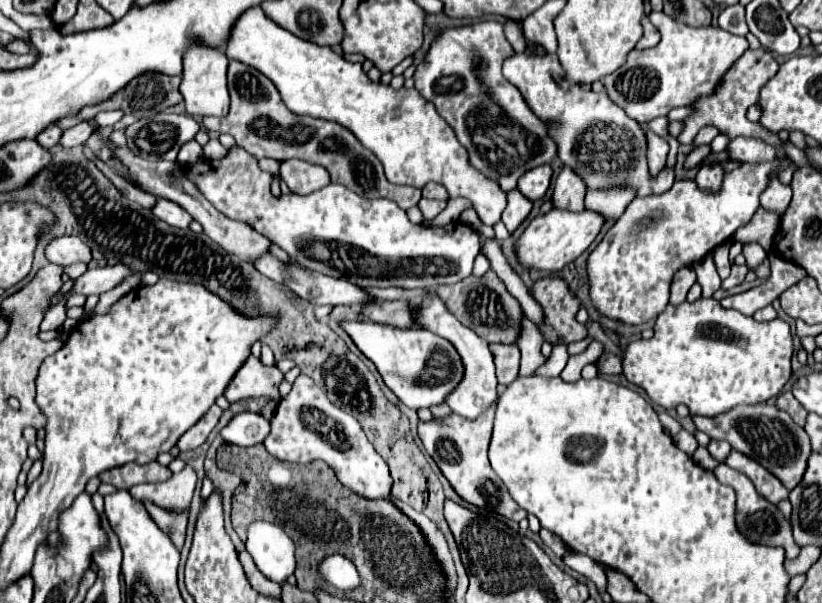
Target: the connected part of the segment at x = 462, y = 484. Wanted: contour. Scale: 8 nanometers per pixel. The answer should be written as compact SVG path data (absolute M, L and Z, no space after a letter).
M494 405L486 413L482 413L482 417L478 417L474 421L468 421L458 415L450 415L446 419L434 419L430 423L420 421L418 433L420 433L420 439L422 439L428 455L438 463L444 477L450 481L450 485L456 489L456 493L464 501L468 501L476 507L492 509L504 517L520 521L526 517L526 511L520 509L516 505L516 501L512 501L506 485L502 485L502 479L494 473L494 469L490 467L490 461L488 461L492 419L494 419Z

